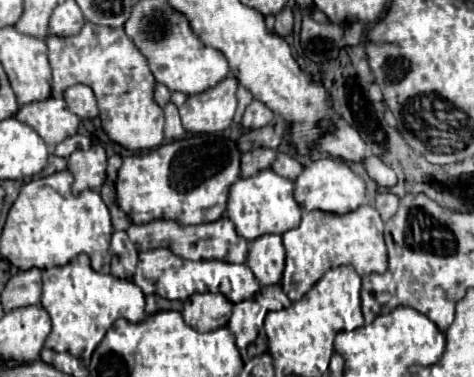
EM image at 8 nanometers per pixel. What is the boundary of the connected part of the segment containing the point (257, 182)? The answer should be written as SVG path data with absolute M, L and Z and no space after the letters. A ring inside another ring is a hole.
M270 168L250 178L238 178L230 186L226 216L234 222L236 232L246 240L254 240L264 234L282 234L290 228L296 228L298 220L302 218L302 208L296 204L292 190L292 180L274 174Z

